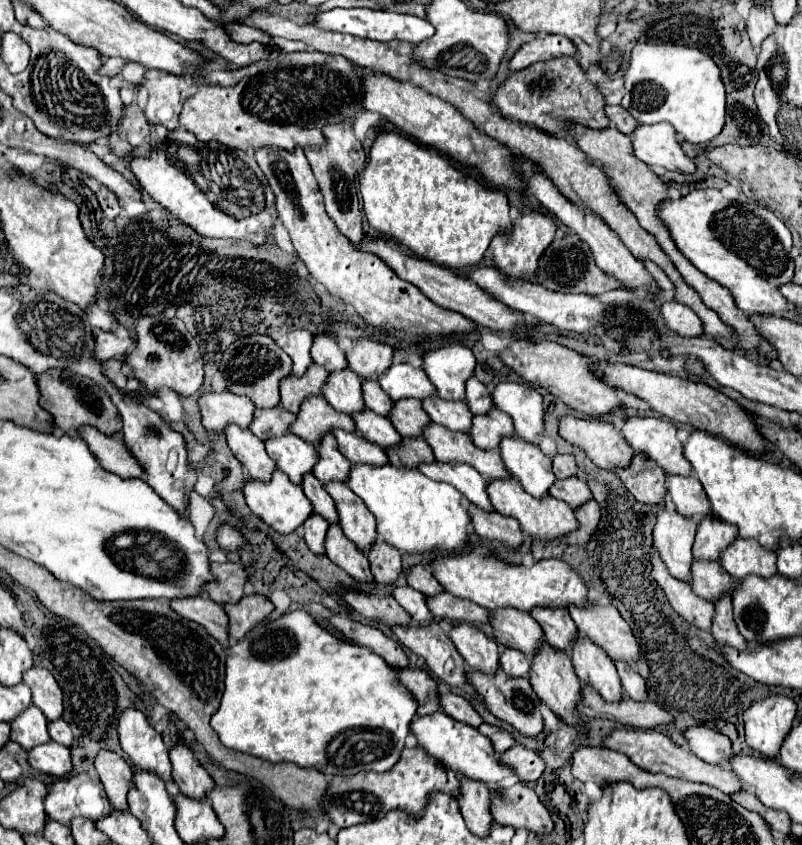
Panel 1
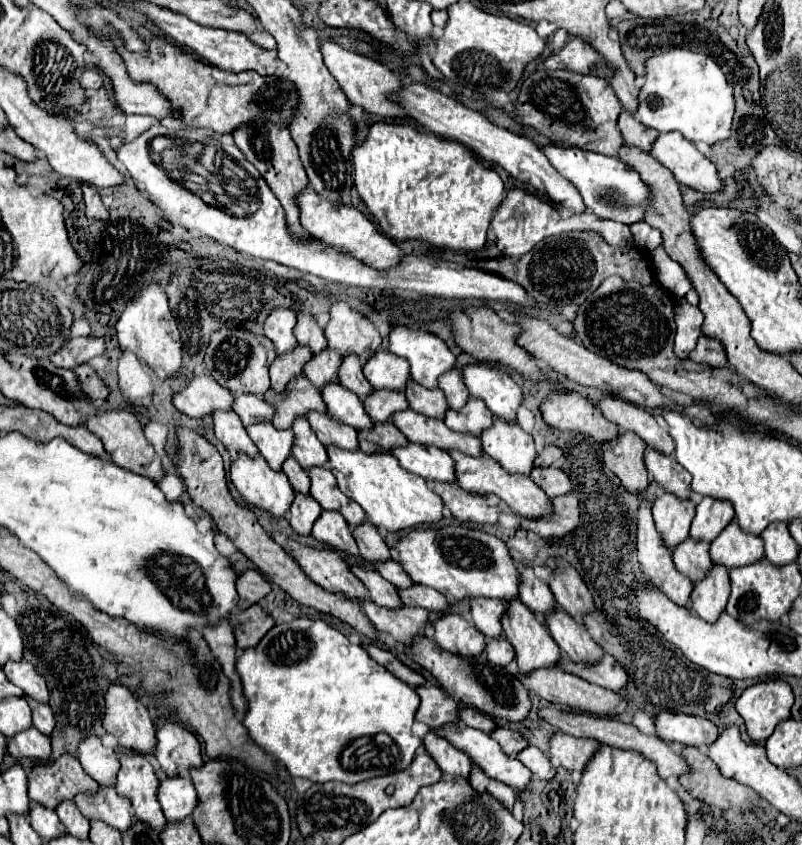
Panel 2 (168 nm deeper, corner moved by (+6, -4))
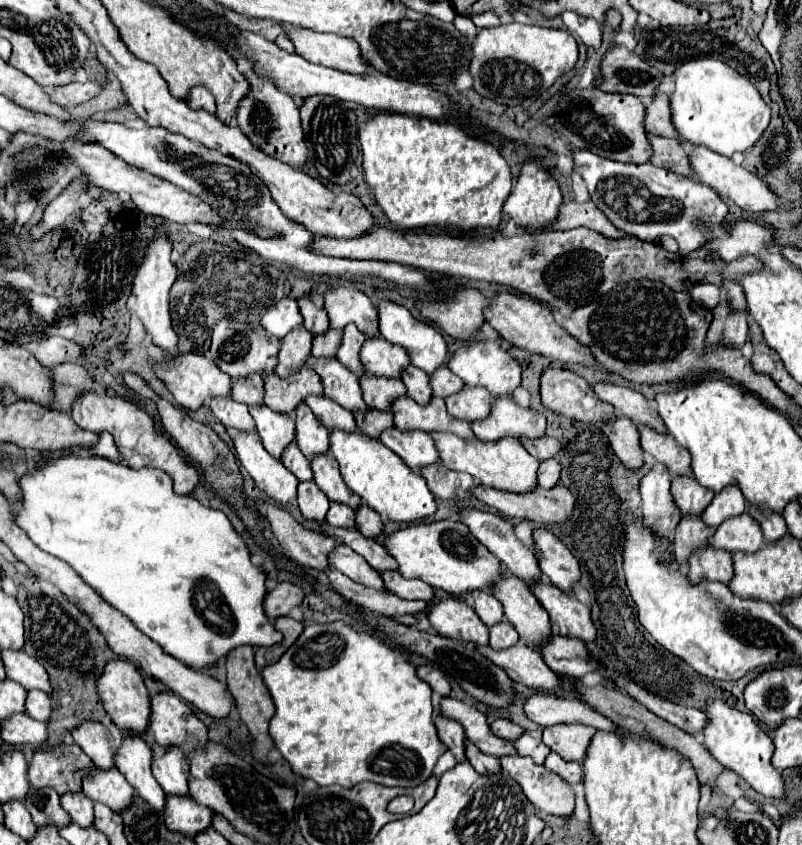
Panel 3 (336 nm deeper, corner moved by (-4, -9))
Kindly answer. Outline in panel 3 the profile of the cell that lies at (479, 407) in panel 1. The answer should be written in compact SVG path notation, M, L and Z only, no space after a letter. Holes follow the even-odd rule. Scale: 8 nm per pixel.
M448 367L444 369L438 369L432 377L430 377L430 385L432 385L432 391L434 391L434 397L450 397L450 395L456 395L464 389L464 383L460 381L460 377L456 377Z

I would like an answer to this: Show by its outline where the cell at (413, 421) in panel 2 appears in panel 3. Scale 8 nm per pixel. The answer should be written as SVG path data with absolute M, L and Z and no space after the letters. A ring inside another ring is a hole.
M400 397L392 403L392 415L394 415L394 425L400 431L450 431L460 439L472 441L474 433L470 429L470 423L466 421L456 421L454 417L448 417L444 399L434 397L428 407L416 405L410 397Z

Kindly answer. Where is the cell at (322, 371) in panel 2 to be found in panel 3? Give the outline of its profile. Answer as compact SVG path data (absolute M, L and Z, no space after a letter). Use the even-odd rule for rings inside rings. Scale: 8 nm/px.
M328 329L326 337L314 337L312 357L336 357L336 351L340 349L340 341L342 341L342 333Z

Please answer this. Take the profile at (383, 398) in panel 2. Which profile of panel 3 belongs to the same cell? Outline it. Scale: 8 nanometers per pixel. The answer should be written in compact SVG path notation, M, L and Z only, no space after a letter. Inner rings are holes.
M364 373L360 377L360 387L364 393L364 401L370 409L390 411L392 403L406 395L406 387L402 381L390 381L386 377L372 377Z

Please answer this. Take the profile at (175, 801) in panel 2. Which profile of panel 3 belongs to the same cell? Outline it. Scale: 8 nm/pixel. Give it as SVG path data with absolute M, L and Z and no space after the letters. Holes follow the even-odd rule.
M164 753L152 761L152 773L166 795L188 797L188 759L182 753Z

